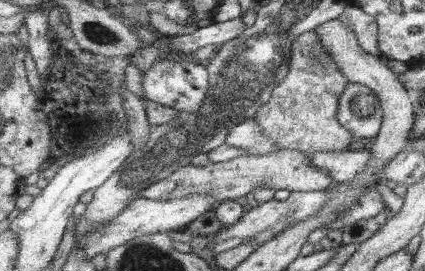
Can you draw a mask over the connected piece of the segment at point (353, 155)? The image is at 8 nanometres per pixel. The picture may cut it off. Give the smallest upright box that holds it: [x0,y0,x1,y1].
[309,149,371,184]

